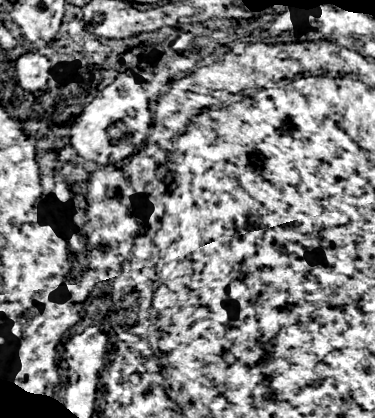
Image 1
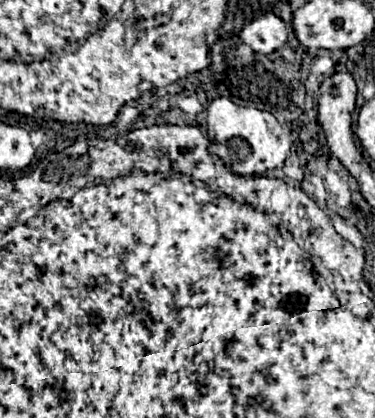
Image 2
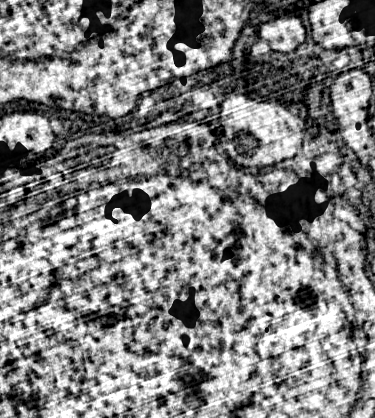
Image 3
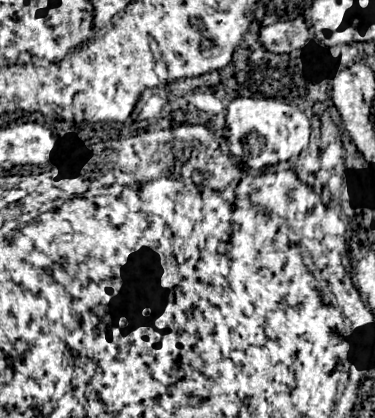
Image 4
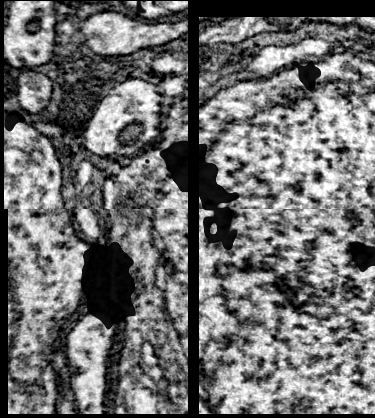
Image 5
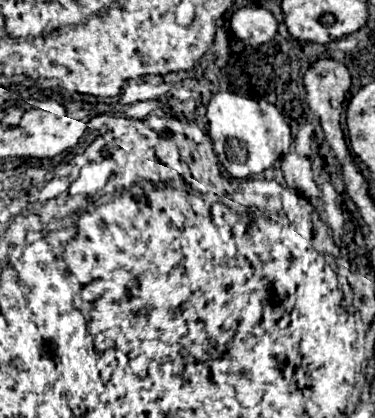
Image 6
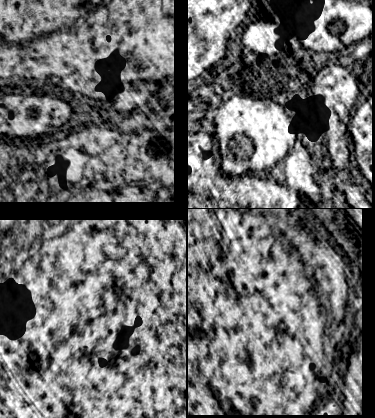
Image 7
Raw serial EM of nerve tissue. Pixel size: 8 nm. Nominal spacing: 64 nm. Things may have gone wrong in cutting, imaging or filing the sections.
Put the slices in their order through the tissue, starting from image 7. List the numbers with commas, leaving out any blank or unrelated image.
7, 6, 5, 4, 3, 2, 1

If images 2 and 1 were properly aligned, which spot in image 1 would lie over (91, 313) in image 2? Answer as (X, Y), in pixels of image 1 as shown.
(281, 315)

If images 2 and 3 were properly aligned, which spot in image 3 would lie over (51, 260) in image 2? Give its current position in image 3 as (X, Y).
(65, 256)

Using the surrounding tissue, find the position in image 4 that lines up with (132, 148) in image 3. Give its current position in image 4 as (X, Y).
(134, 153)

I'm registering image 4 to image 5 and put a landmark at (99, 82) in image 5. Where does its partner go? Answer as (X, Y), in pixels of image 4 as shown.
(301, 94)

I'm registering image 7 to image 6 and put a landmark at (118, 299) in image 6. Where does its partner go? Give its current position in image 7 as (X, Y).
(105, 293)

